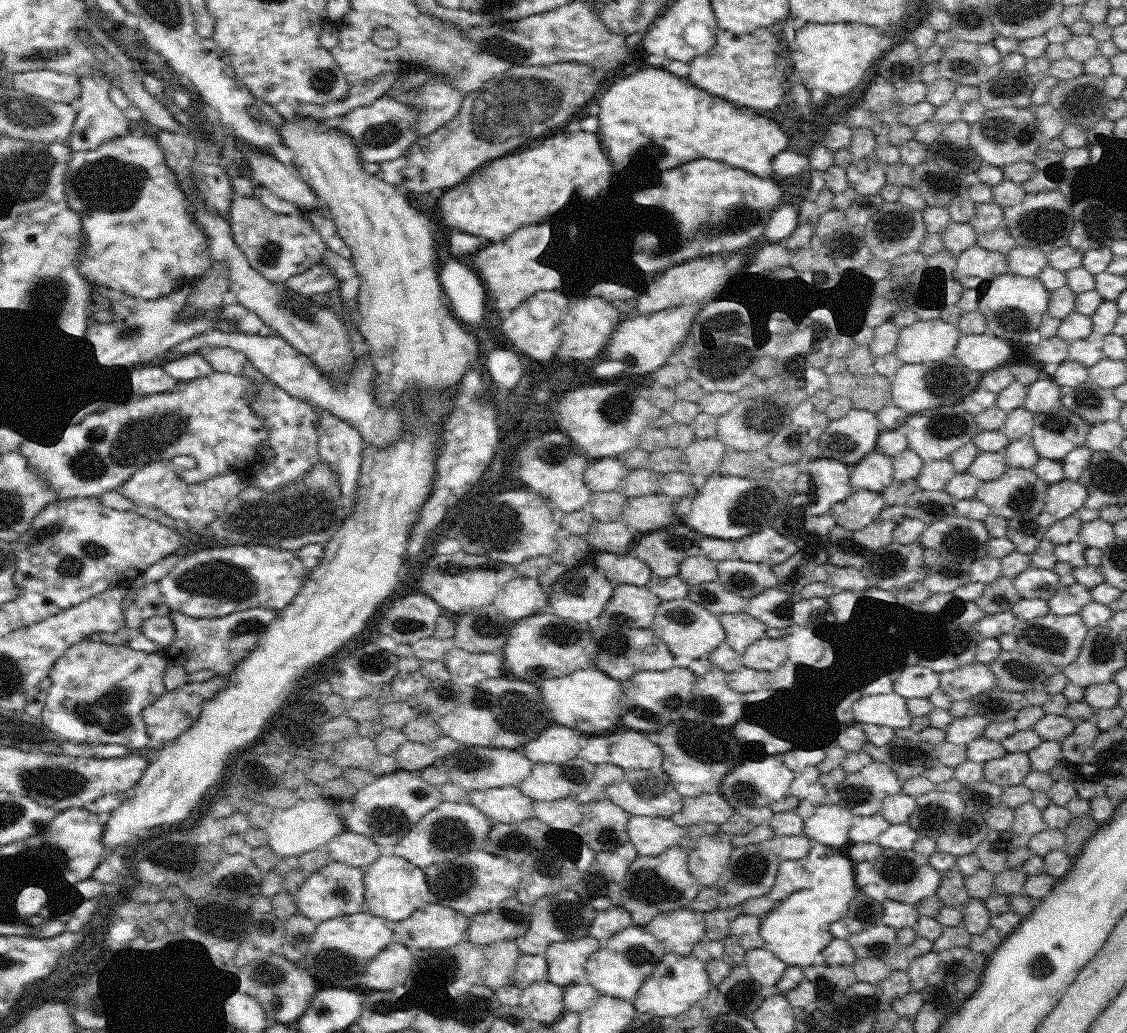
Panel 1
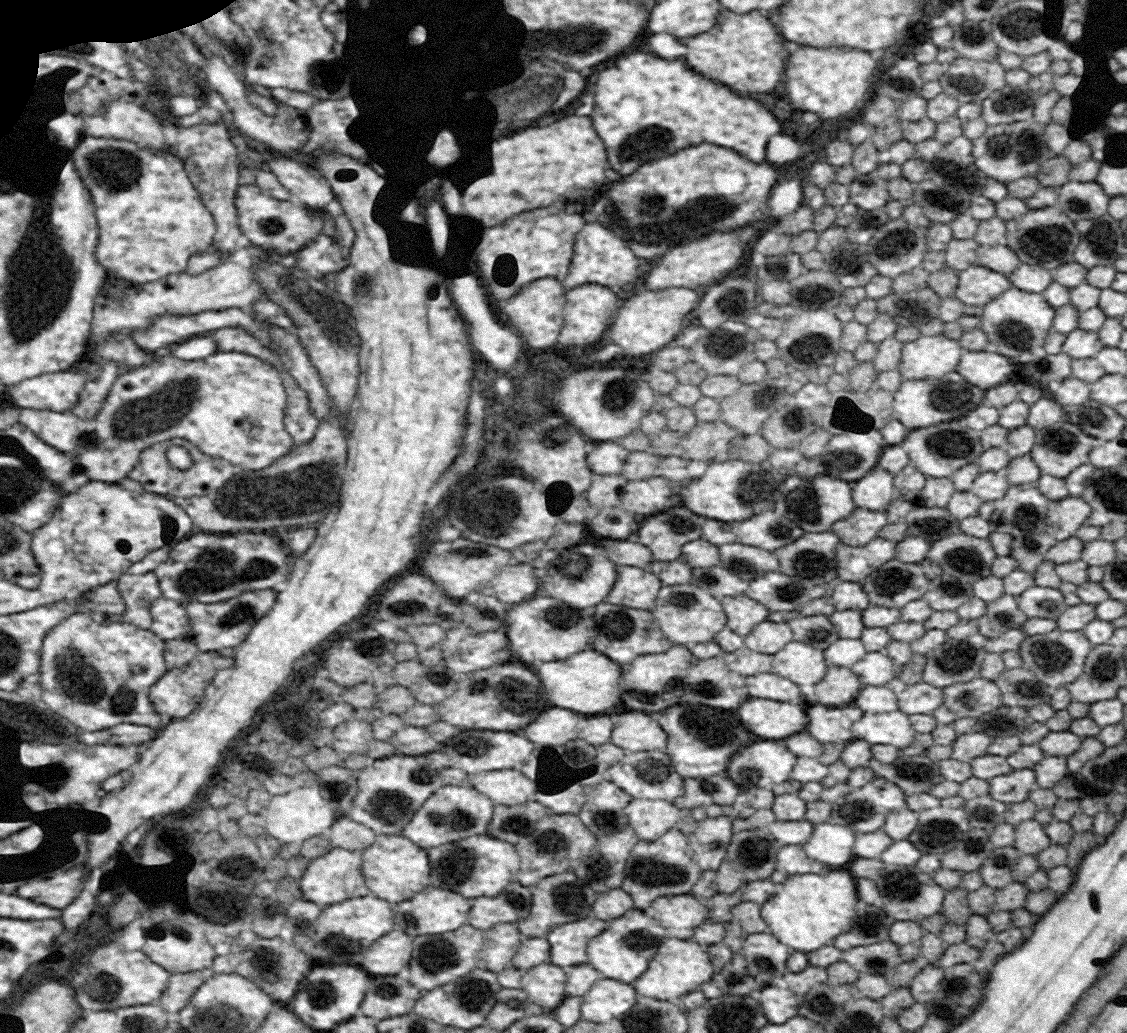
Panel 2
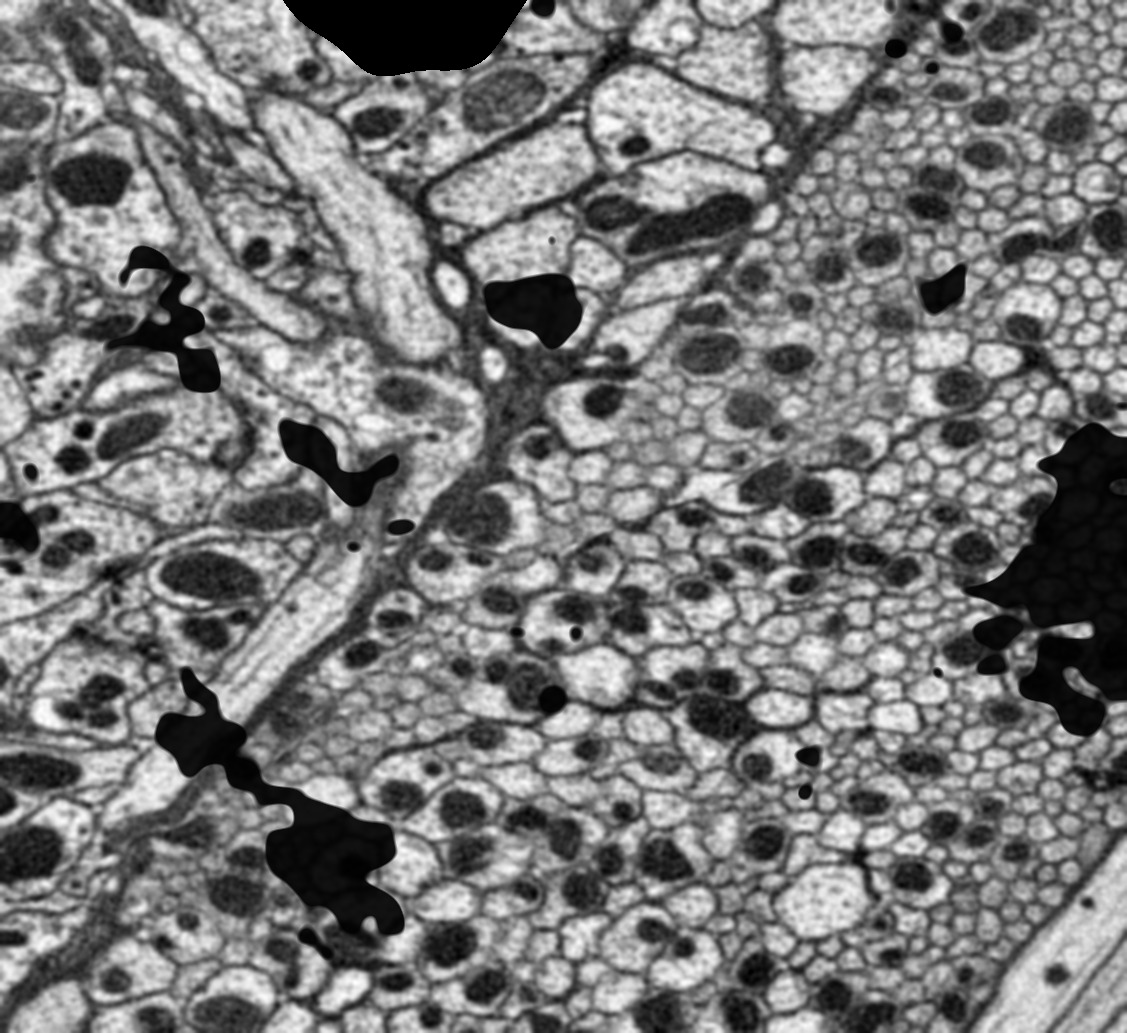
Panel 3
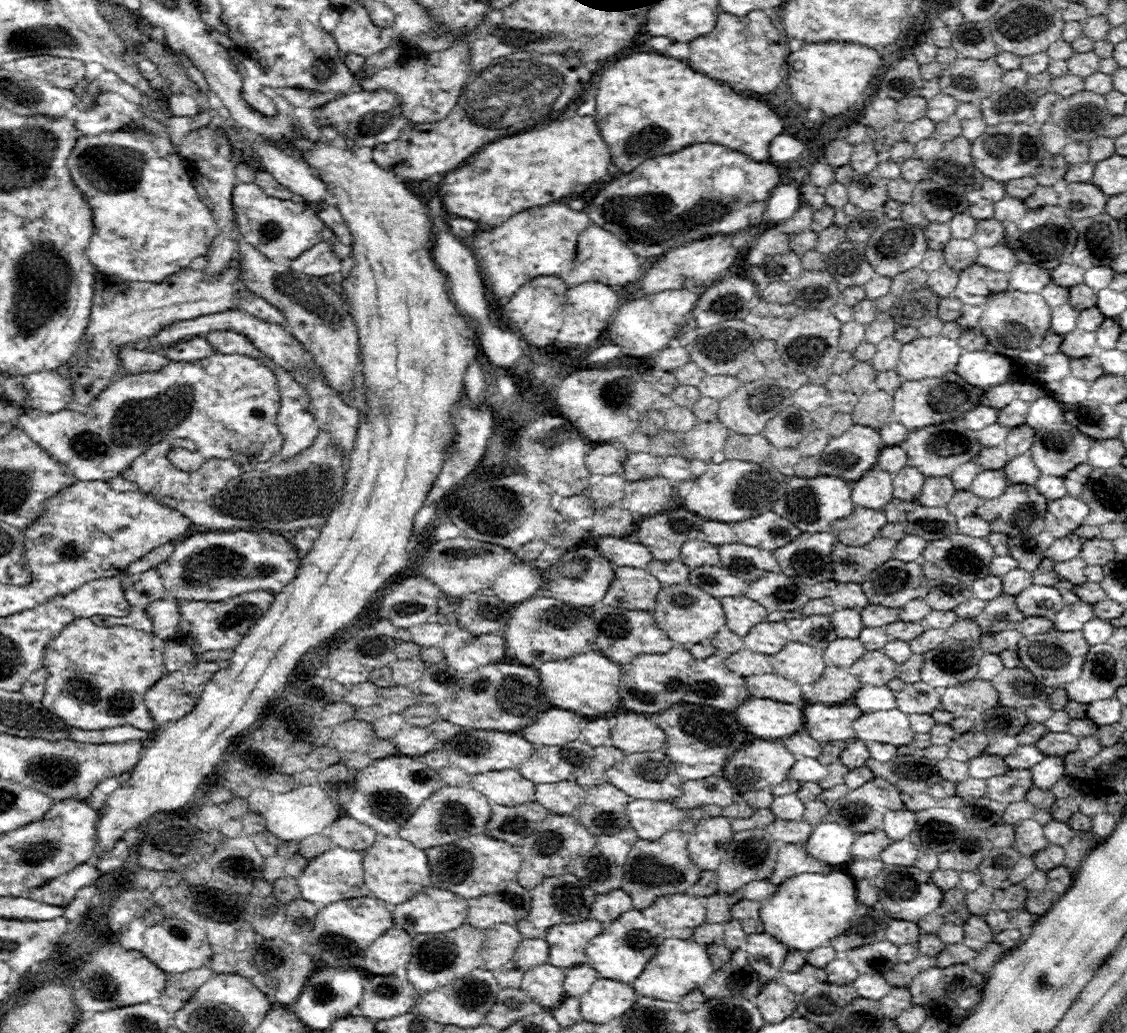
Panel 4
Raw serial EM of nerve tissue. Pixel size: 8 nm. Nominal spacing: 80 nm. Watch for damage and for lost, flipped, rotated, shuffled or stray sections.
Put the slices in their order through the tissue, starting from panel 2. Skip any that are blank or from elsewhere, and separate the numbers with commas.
2, 4, 1, 3

